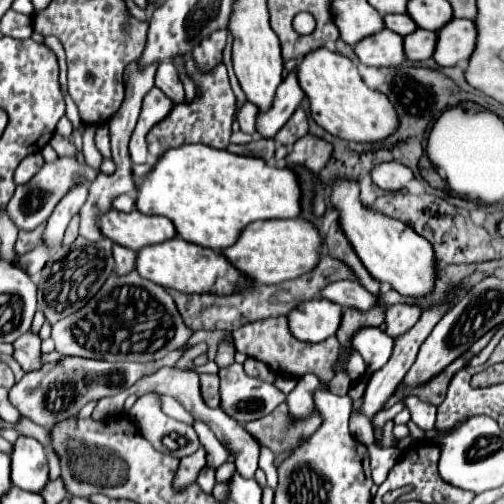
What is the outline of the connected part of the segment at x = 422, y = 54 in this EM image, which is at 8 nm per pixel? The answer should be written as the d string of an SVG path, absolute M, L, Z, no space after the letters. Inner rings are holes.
M415 30L413 34L405 36L407 60L411 62L429 60L431 54L435 54L435 42L437 42L437 32L429 30Z

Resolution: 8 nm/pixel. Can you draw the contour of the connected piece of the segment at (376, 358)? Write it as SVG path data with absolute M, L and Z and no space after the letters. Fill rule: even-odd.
M363 328L353 336L353 348L363 356L367 376L371 376L389 362L391 350L395 348L395 338L387 336L381 328Z

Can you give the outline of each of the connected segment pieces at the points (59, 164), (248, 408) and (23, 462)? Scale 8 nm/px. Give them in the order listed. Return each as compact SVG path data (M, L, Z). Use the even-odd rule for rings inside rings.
M57 158L51 164L43 164L43 168L27 184L17 186L13 198L7 204L7 216L15 222L19 230L35 230L39 224L43 224L51 216L57 202L73 186L75 174L83 174L87 180L93 180L97 176L93 168L89 168L87 164L79 164L75 158Z
M241 364L223 368L219 378L221 410L235 418L239 424L259 420L271 414L281 402L285 402L285 394L277 386L247 376Z
M21 436L13 444L11 482L29 492L41 492L49 482L49 464L45 448L29 436Z

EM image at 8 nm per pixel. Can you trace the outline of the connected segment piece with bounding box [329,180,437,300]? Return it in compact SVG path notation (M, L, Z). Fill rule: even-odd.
M337 180L329 200L339 210L339 222L347 240L377 282L389 282L393 290L413 300L433 294L437 282L437 256L423 236L401 220L365 208L359 200L359 184L353 180Z

